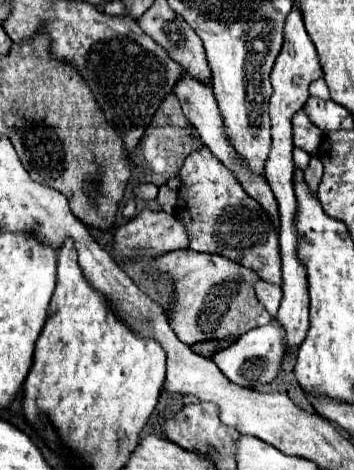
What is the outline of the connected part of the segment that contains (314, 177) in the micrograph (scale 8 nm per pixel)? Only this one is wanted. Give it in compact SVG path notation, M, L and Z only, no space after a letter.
M314 154L312 160L310 160L310 164L308 164L308 168L304 170L304 180L306 180L306 184L312 188L312 192L316 192L316 188L318 188L318 184L321 182L323 173L323 164L320 162L320 158Z

